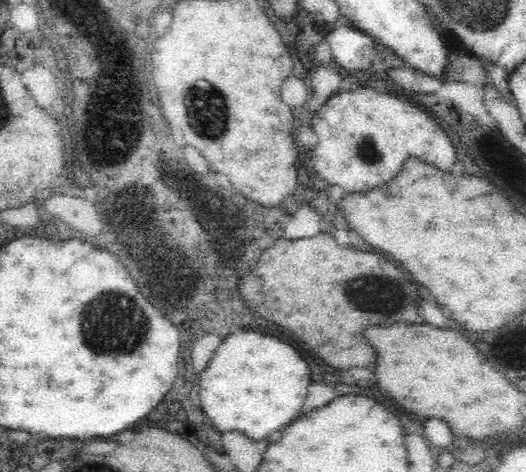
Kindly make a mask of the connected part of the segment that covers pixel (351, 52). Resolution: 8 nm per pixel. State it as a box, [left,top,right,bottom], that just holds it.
[325,26,377,74]

